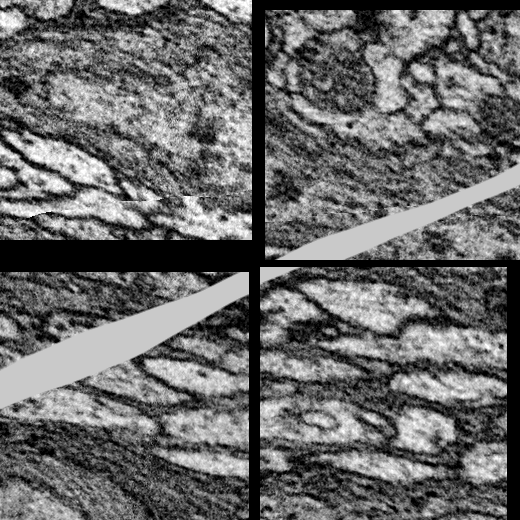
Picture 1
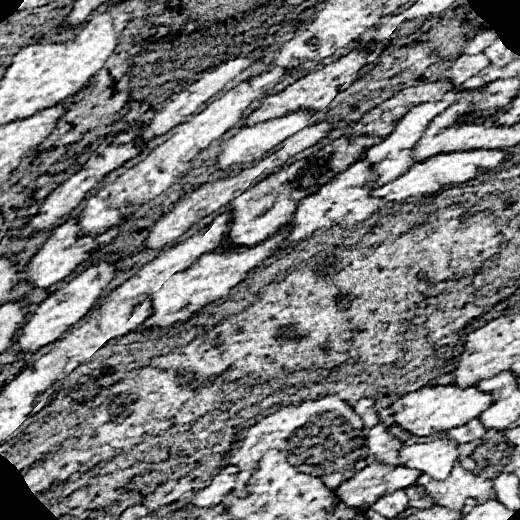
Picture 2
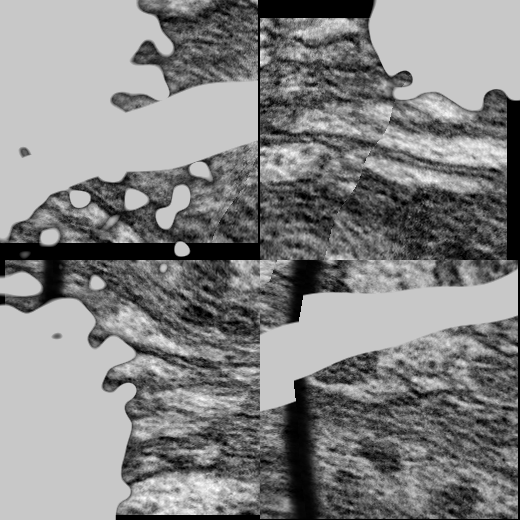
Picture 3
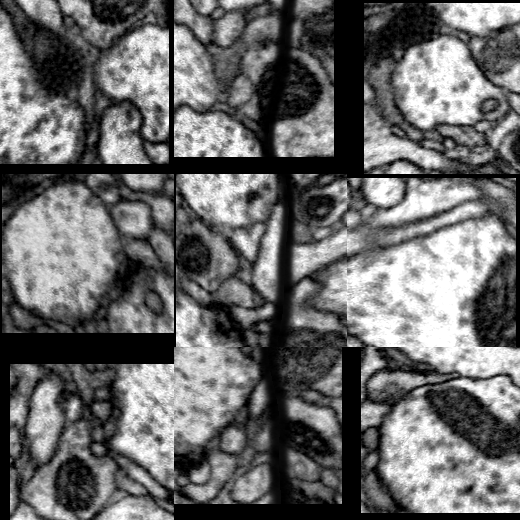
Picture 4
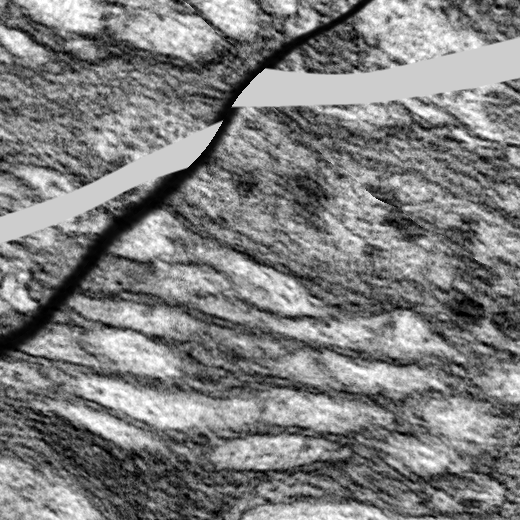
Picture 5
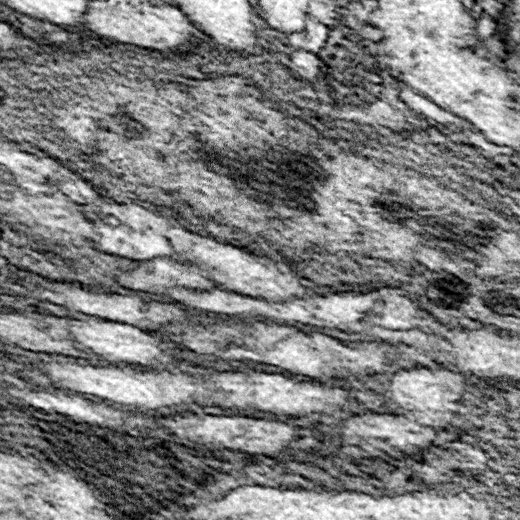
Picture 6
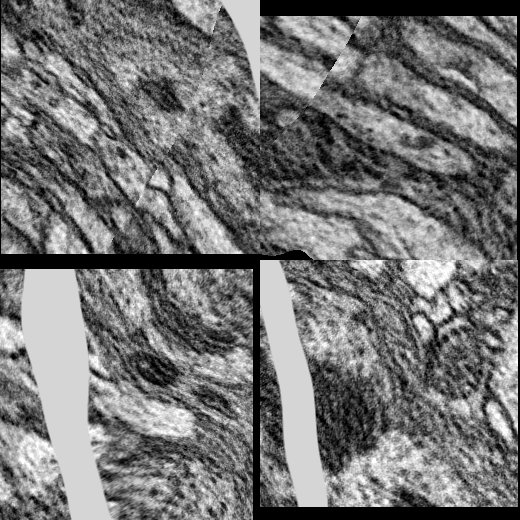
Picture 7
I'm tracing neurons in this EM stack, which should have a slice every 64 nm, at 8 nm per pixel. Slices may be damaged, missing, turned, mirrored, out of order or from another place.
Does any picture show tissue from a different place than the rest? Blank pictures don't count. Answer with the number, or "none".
4

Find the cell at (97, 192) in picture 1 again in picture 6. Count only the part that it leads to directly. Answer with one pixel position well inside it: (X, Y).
(54, 217)

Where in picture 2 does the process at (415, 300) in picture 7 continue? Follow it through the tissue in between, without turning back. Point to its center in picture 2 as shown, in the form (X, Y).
(382, 448)

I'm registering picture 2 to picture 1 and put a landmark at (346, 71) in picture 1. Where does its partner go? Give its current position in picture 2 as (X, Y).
(320, 457)

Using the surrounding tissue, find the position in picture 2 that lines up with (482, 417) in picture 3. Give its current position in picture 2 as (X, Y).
(163, 489)

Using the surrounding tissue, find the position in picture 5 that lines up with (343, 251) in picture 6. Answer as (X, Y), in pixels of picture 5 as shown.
(353, 272)

